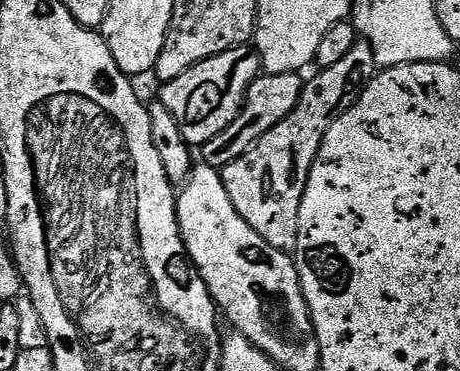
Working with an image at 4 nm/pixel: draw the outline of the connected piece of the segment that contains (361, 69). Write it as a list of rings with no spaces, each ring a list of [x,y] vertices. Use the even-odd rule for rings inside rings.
[[[359,43],[336,63],[336,67],[321,70],[302,86],[298,106],[272,131],[268,131],[240,159],[228,163],[221,170],[222,182],[232,199],[232,207],[272,247],[287,251],[297,250],[300,230],[300,203],[314,161],[318,158],[324,135],[340,115],[358,102],[366,84],[380,72],[374,51],[367,43]]]

